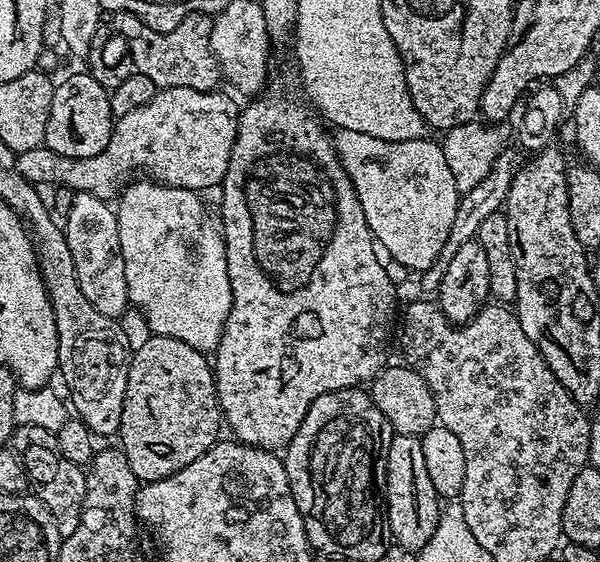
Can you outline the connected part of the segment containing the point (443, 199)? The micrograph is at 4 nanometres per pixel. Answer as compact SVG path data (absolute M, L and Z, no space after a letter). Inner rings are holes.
M345 127L335 132L334 142L336 152L340 155L340 164L346 169L358 193L362 213L366 213L372 237L382 248L383 254L388 254L394 262L409 267L415 273L423 273L433 267L440 260L440 254L450 237L450 229L454 229L454 217L458 213L461 197L441 144L431 137L410 141L382 141L382 137L370 137L370 133L358 133Z

